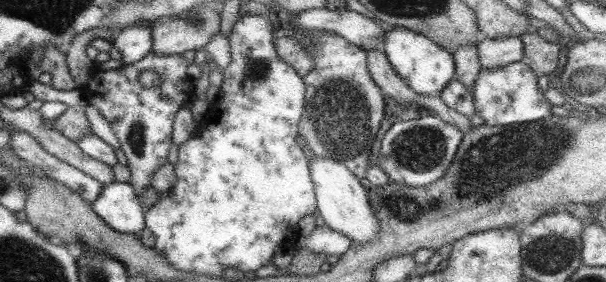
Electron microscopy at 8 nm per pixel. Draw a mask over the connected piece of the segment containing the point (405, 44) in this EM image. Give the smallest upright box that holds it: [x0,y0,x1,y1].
[382,27,456,96]

